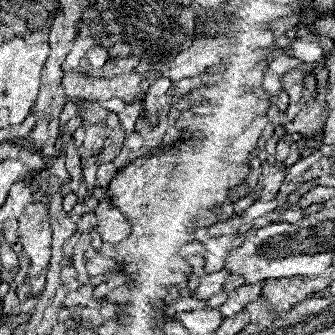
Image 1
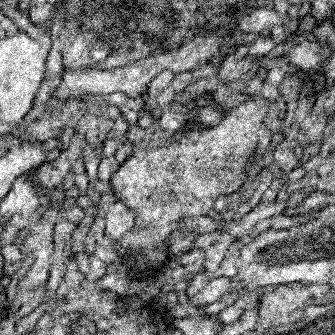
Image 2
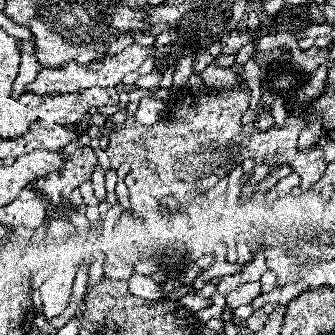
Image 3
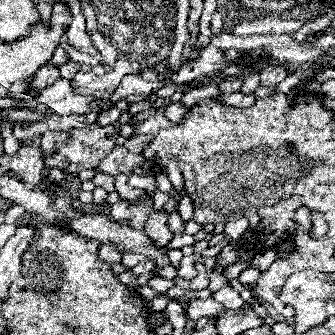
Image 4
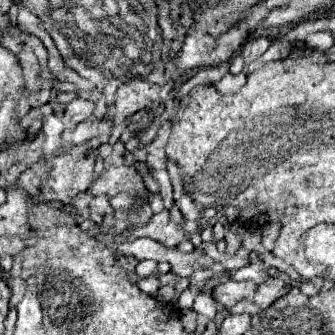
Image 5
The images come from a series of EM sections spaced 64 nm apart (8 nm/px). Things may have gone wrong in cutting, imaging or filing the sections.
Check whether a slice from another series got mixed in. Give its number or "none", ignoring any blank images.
none

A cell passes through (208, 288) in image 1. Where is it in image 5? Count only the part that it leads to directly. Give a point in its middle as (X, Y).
(230, 292)

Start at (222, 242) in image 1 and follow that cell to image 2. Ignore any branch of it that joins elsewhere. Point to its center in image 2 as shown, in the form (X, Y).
(215, 257)

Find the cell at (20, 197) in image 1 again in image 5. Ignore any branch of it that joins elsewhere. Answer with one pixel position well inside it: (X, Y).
(12, 220)

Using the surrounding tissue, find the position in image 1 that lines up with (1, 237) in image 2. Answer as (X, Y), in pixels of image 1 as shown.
(0, 244)

